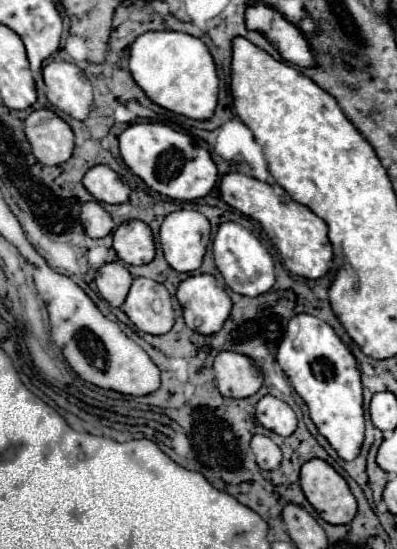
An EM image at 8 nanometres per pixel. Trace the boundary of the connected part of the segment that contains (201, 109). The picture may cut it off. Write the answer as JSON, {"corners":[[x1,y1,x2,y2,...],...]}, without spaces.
{"corners":[[175,31,143,33,131,45,129,69,137,85,147,93,147,97,163,109,195,121,207,121,209,117,213,117,217,107,219,77,213,57,201,39]]}

